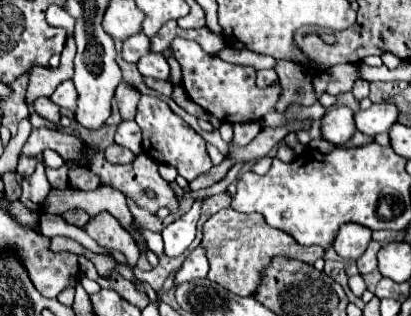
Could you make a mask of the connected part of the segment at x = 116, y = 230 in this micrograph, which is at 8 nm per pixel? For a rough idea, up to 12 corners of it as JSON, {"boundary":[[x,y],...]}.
{"boundary":[[109,213],[91,217],[85,231],[101,247],[121,251],[129,265],[139,247]]}

